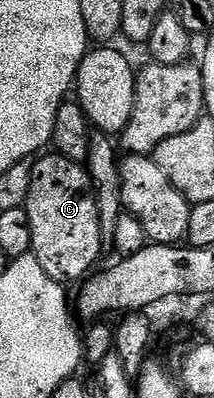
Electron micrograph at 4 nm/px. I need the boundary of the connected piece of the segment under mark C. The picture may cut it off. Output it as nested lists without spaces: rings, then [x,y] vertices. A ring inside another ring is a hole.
[[[57,152],[43,153],[34,162],[32,184],[28,188],[24,209],[28,212],[28,224],[32,224],[31,251],[36,260],[40,260],[40,268],[44,268],[44,272],[48,272],[52,280],[63,284],[71,284],[70,282],[74,281],[77,283],[97,267],[94,265],[97,264],[98,257],[104,254],[100,216],[97,214],[97,196],[94,193],[93,180],[83,163],[74,162]]]

